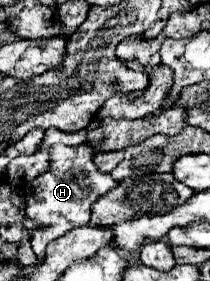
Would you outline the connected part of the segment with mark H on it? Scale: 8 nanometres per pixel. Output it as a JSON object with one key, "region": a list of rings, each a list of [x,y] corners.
{"region":[[[55,144],[55,148],[51,148],[51,168],[33,180],[25,196],[27,218],[37,224],[37,228],[33,230],[33,238],[31,238],[31,246],[37,258],[43,260],[47,244],[63,236],[63,232],[75,226],[89,224],[91,204],[103,194],[107,194],[109,190],[113,190],[115,186],[117,182],[109,174],[103,174],[95,168],[93,152],[91,148],[87,148],[87,144],[79,144],[79,146]]]}

